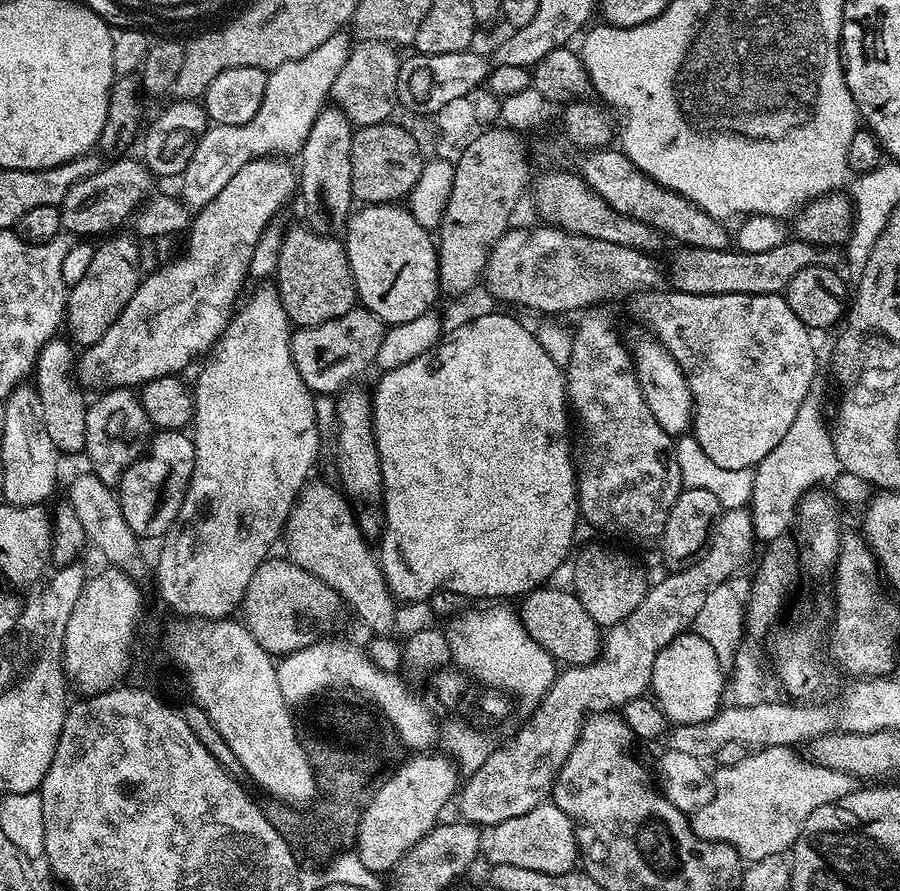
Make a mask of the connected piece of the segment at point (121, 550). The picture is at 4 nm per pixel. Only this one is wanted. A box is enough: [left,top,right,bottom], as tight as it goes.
[67,474,144,578]

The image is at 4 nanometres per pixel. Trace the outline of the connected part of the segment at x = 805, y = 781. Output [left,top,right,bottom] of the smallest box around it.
[691,746,858,862]

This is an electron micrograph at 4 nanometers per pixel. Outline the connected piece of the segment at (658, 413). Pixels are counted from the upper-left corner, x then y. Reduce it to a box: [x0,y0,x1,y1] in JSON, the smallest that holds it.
[630,330,693,438]

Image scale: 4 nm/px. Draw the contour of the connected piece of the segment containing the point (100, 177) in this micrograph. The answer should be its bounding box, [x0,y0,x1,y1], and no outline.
[59,158,154,238]

